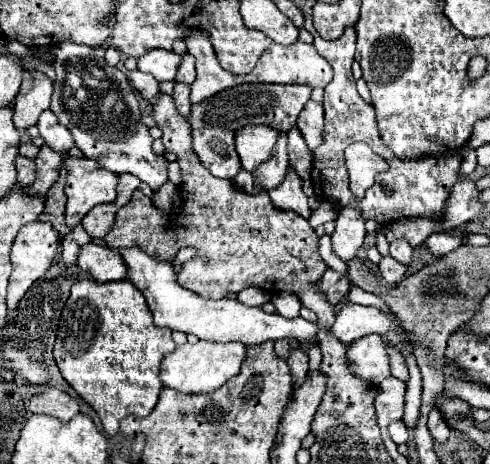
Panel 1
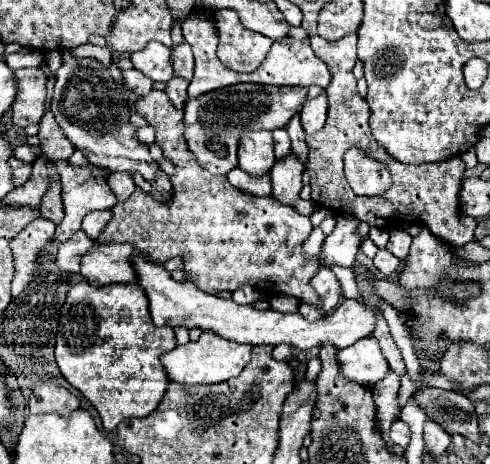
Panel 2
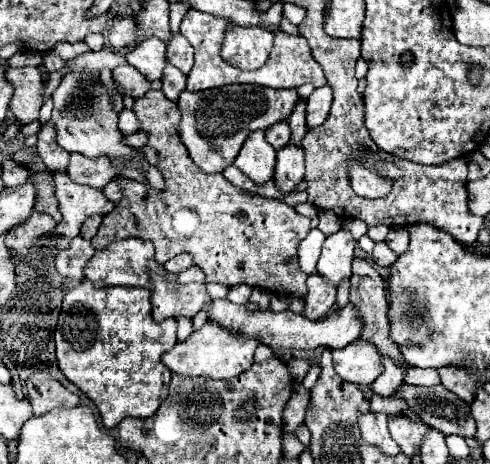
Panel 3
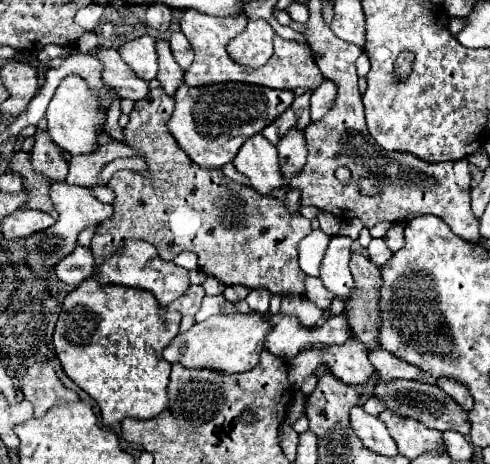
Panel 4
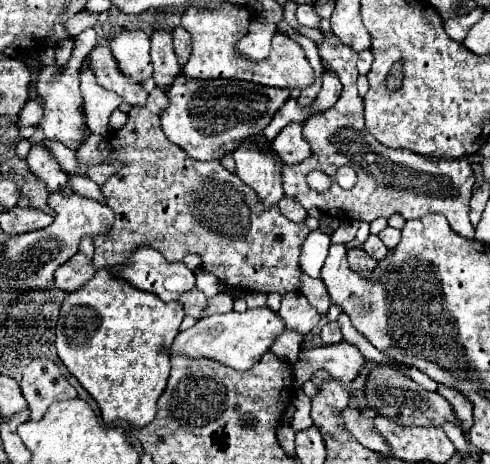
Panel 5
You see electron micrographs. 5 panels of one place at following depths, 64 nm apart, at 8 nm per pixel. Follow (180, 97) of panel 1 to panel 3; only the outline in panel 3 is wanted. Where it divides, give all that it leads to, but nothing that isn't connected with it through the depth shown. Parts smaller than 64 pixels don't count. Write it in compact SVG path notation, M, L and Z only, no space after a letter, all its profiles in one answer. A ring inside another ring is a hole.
M166 60L166 68L164 68L164 76L162 76L162 92L172 100L176 102L178 100L178 94L186 88L186 76L176 70L168 60Z

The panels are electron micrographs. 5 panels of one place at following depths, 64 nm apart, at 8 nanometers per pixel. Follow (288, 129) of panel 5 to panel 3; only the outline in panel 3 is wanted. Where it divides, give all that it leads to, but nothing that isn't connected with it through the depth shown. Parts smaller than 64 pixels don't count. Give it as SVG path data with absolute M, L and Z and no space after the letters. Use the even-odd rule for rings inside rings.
M288 142L278 148L276 158L276 180L274 184L286 194L292 192L304 178L304 148Z

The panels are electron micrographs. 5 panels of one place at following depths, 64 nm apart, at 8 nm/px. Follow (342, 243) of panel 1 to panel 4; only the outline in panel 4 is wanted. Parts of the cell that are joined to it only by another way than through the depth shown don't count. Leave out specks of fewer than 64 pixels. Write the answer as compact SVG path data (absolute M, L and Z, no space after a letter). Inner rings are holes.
M332 236L326 256L320 264L320 278L324 282L324 286L336 296L342 298L342 302L346 302L348 298L352 298L354 294L354 280L349 269L349 261L351 258L350 238L342 238L342 236Z

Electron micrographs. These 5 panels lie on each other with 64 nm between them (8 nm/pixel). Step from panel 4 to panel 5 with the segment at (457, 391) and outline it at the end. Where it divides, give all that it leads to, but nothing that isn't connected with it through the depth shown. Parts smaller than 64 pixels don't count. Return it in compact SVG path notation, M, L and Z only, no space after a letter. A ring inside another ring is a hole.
M440 386L438 388L438 394L444 396L450 402L450 406L452 406L452 410L456 414L456 420L460 420L460 428L466 434L473 425L472 404L468 400L464 400L464 396L460 396L460 392L452 392L452 388Z

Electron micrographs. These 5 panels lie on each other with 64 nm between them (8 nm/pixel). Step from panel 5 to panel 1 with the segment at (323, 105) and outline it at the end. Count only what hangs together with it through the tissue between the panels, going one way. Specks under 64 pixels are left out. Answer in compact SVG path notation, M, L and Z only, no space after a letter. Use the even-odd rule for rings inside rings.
M308 100L308 104L304 106L304 110L296 120L296 126L304 134L304 140L310 146L310 150L320 146L322 128L324 128L324 106L320 102Z

